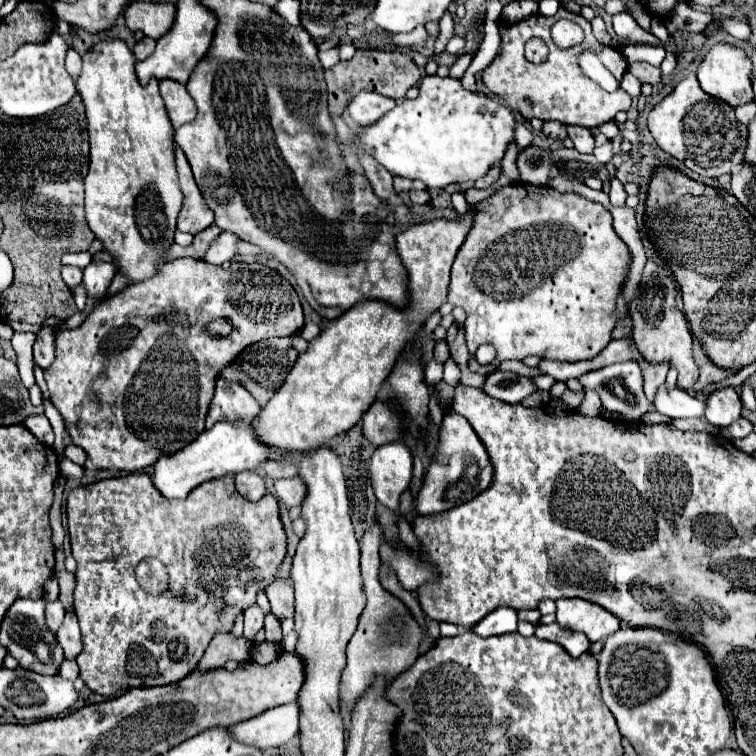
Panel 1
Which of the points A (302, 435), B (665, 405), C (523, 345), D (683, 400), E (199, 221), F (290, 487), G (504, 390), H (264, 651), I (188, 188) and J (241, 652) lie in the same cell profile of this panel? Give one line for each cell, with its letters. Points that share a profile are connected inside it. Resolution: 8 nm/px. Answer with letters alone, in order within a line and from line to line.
A
B D
C
E I
F
G
H
J

